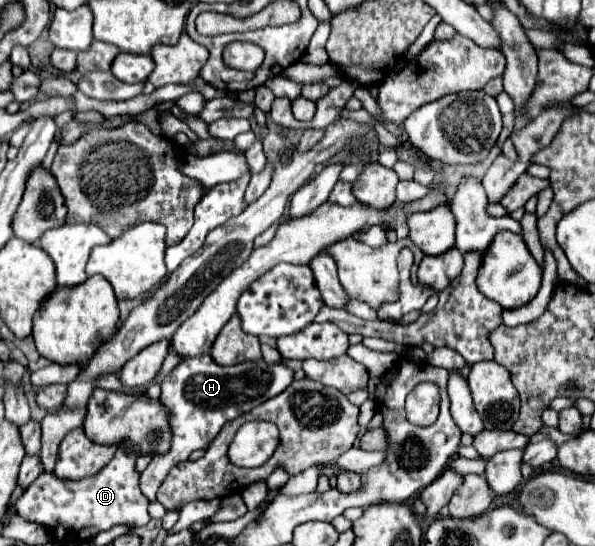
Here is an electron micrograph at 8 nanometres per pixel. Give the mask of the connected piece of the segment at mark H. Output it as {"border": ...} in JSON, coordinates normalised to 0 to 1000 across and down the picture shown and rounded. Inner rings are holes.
{"border":[[[338,648],[338,652],[301,663],[294,670],[294,678],[287,685],[281,685],[271,703],[271,714],[274,714],[271,736],[284,747],[284,758],[287,758],[284,773],[287,773],[287,788],[291,788],[291,806],[287,806],[291,817],[281,832],[261,835],[250,846],[250,853],[237,864],[237,879],[234,879],[237,901],[257,919],[271,883],[277,879],[277,872],[284,868],[284,861],[294,850],[311,846],[324,824],[348,821],[355,813],[355,806],[371,791],[371,784],[385,769],[425,751],[432,740],[442,740],[452,729],[466,725],[489,700],[492,700],[489,678],[482,678],[472,667],[469,670],[449,667],[445,659],[405,663],[405,667],[392,667],[392,670],[368,670],[358,663],[358,656],[351,648]]]}

